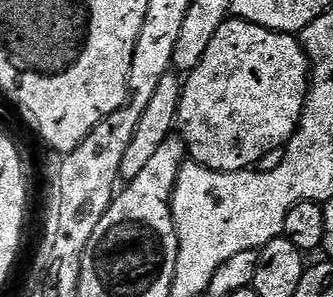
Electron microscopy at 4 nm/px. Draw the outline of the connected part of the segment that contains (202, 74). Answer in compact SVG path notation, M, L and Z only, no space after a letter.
M226 19L219 33L215 33L211 45L207 45L203 61L199 61L194 71L188 72L181 88L177 127L185 140L188 158L212 171L256 168L267 153L285 147L297 132L310 90L311 64L297 35L263 29L246 19Z

